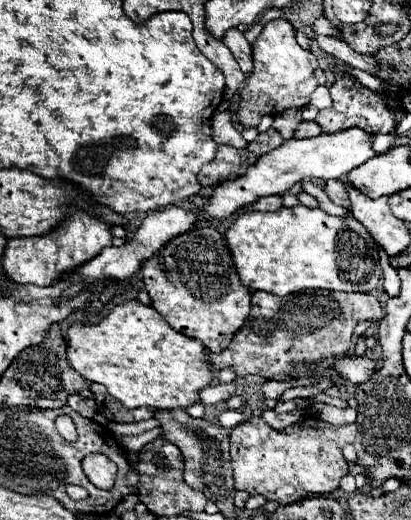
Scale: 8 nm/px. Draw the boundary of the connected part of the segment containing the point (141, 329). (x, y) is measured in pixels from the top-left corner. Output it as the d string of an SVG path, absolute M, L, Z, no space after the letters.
M137 299L123 301L121 305L113 307L99 323L83 323L77 321L67 327L67 353L71 367L83 375L87 381L101 383L107 391L121 401L127 409L137 407L153 407L153 409L187 409L195 401L199 401L199 391L211 385L213 375L211 367L205 359L205 347L199 339L191 339L181 335L167 321L151 307L143 305Z

